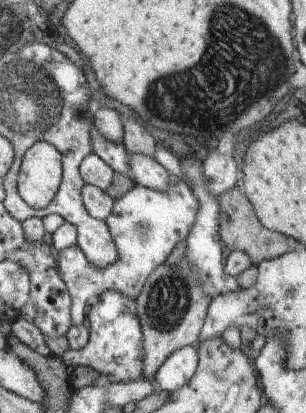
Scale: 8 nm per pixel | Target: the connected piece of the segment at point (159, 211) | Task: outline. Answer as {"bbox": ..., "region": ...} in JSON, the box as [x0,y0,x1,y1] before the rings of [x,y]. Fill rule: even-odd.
{"bbox":[58,173,200,322],"region":[[[171,173],[170,190],[158,191],[135,183],[135,186],[114,200],[114,207],[106,220],[120,254],[119,260],[106,269],[91,264],[86,253],[77,244],[58,252],[58,272],[64,278],[72,296],[72,322],[87,322],[91,300],[100,300],[105,291],[119,291],[137,300],[146,287],[147,279],[175,250],[181,240],[187,240],[191,227],[198,219],[200,202],[183,177]]]}

